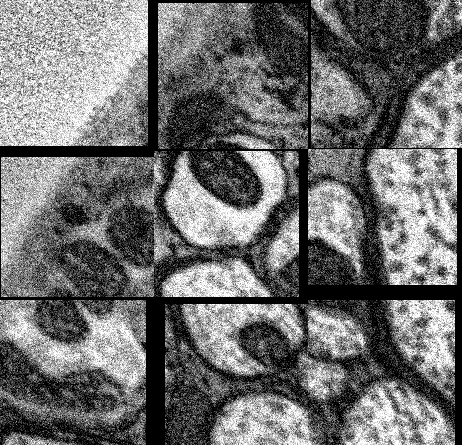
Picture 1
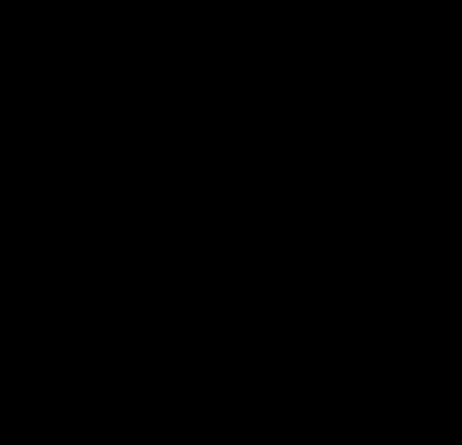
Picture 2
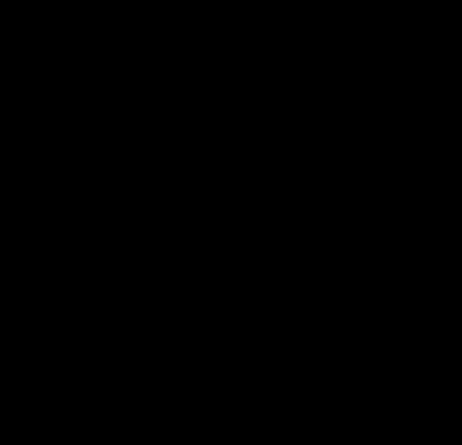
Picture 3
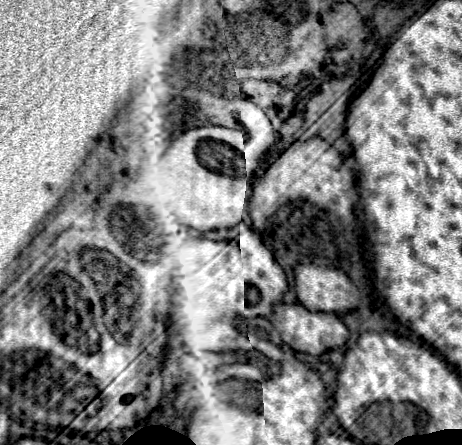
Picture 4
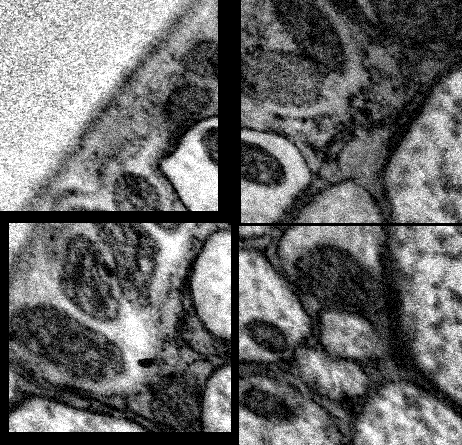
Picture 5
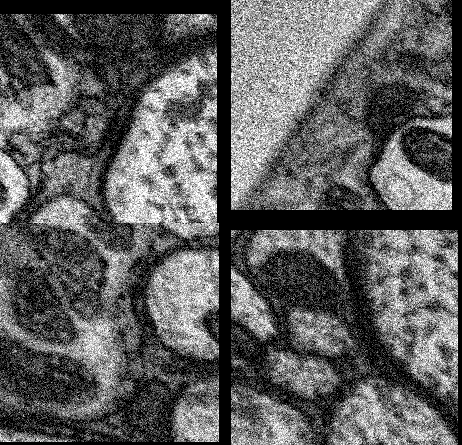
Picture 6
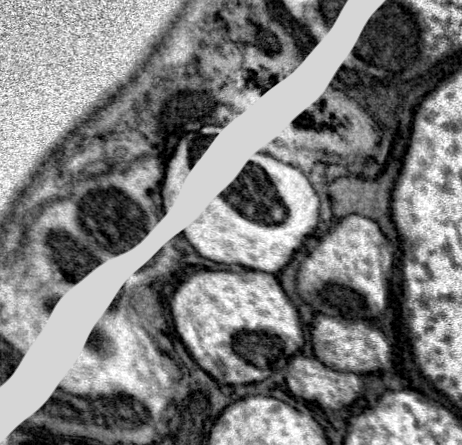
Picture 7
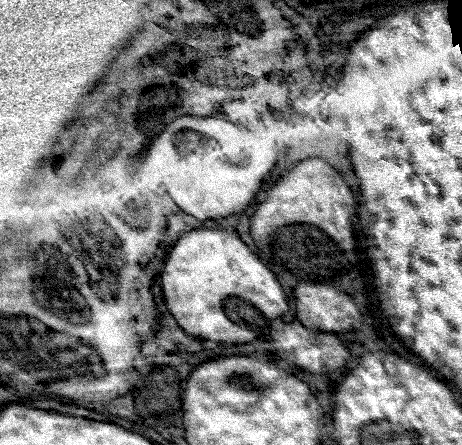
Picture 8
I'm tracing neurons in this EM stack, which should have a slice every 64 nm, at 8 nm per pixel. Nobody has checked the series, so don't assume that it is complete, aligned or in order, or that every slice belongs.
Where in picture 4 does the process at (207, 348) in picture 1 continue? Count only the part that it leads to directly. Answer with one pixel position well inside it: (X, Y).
(209, 282)

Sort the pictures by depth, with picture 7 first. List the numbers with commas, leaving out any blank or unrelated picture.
7, 1, 6, 8, 5, 4

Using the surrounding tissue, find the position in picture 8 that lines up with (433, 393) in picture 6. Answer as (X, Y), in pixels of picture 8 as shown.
(440, 368)

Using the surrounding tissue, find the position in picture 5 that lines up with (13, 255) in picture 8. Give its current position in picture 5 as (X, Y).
(43, 247)

